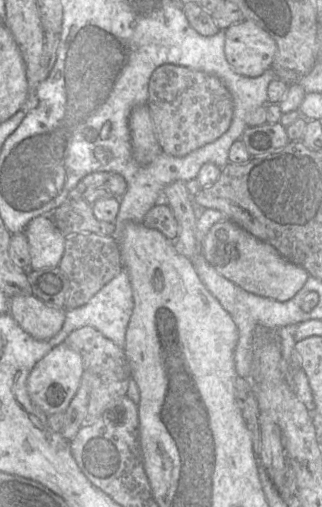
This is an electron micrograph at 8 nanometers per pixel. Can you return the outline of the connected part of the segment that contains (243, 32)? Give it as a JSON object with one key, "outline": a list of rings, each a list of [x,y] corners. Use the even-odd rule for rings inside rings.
{"outline":[[[242,20],[225,30],[225,58],[238,75],[260,76],[271,68],[275,51],[274,40],[253,21]]]}

